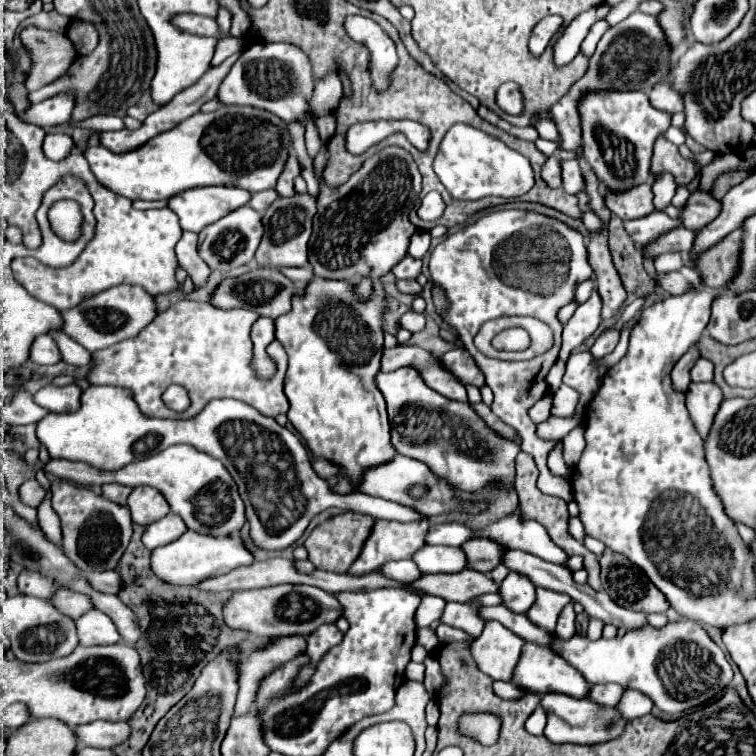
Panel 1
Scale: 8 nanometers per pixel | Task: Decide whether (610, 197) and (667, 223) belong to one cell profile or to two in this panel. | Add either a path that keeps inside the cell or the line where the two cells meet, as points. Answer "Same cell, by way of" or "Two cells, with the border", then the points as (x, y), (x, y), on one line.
Two cells, with the border (624, 221), (634, 220), (637, 218), (642, 218), (643, 216), (648, 216), (649, 214), (651, 214), (651, 212), (654, 212), (656, 209)

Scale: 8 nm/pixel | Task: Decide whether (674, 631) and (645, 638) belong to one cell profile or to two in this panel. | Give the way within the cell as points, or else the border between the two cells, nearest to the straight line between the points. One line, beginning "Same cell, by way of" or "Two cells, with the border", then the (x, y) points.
Same cell, by way of (660, 643)

